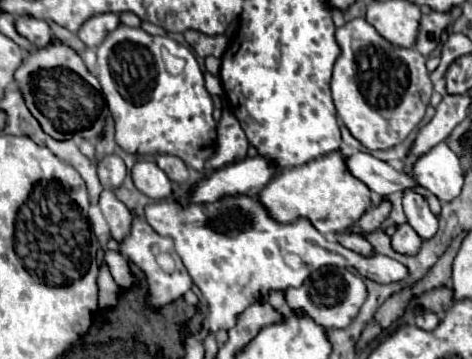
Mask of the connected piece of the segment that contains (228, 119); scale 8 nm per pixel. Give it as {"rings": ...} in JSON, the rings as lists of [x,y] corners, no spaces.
{"rings":[[[223,111],[223,119],[217,125],[217,143],[219,149],[215,151],[215,155],[207,161],[207,171],[215,171],[227,163],[235,163],[239,159],[247,157],[247,149],[249,149],[249,141],[247,135],[241,127],[241,123],[237,121],[237,117],[229,111]]]}

